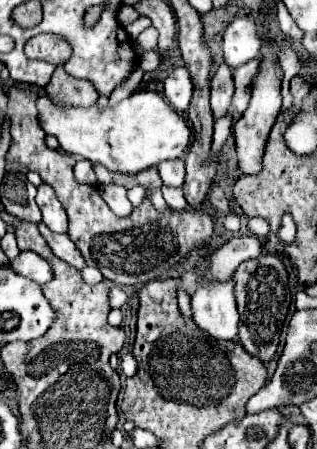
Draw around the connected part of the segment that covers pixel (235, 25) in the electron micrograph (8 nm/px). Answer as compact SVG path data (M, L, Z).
M250 17L234 19L224 33L224 63L230 69L244 65L260 55L262 39Z

